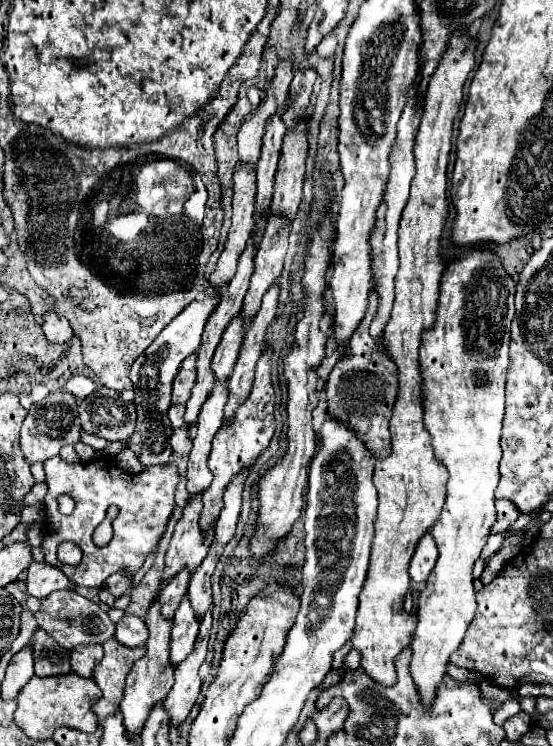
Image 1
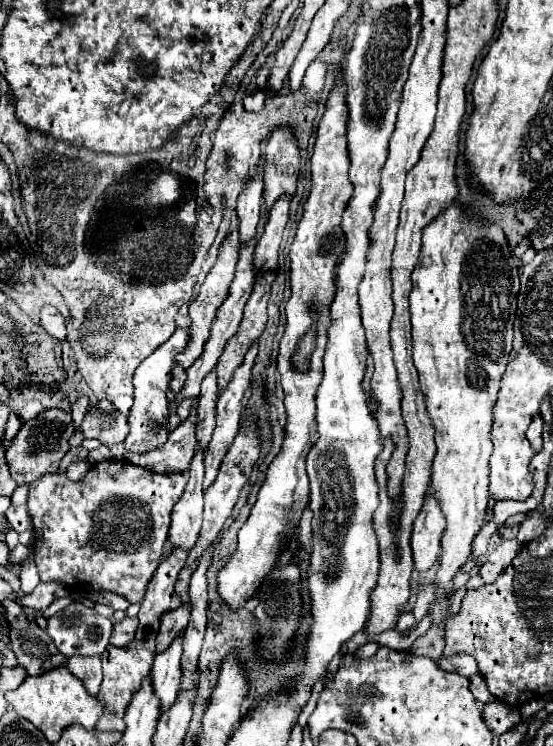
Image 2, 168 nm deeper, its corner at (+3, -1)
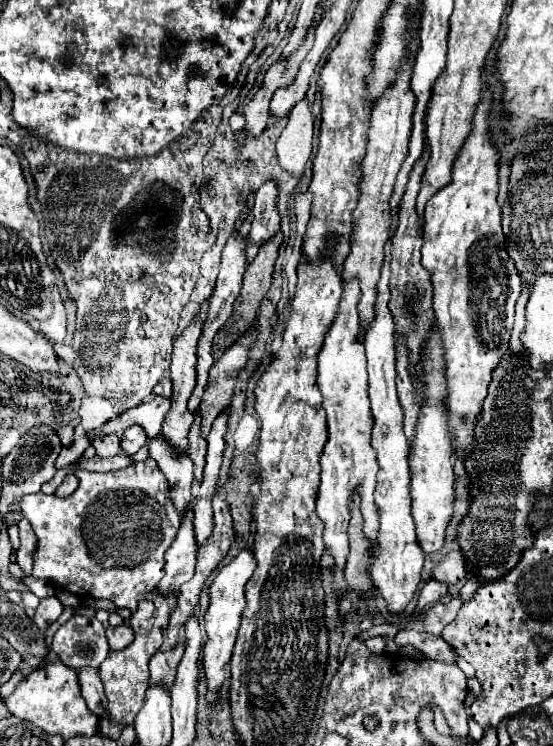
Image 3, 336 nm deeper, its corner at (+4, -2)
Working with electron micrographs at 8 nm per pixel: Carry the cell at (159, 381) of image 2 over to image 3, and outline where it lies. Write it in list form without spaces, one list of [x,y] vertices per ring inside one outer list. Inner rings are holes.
[[[131,425],[131,427],[123,433],[123,437],[121,437],[121,447],[123,447],[123,451],[127,451],[129,455],[133,455],[133,453],[137,453],[141,447],[145,447],[147,441],[149,441],[149,437],[145,435],[143,427]]]

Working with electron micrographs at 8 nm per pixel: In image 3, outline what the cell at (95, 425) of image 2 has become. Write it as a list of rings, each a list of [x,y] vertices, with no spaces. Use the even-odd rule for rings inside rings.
[[[105,433],[105,435],[95,435],[91,439],[91,445],[95,447],[97,455],[101,457],[113,457],[121,451],[121,445],[119,445],[119,435],[115,433]]]

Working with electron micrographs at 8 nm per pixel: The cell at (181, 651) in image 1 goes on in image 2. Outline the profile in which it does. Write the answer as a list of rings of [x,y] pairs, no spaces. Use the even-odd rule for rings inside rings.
[[[176,638],[172,646],[156,654],[154,658],[154,668],[152,668],[152,688],[154,694],[160,700],[160,710],[168,710],[178,696],[182,672],[180,672],[180,656],[182,656],[182,638]]]

